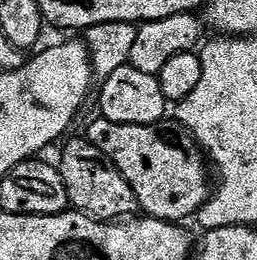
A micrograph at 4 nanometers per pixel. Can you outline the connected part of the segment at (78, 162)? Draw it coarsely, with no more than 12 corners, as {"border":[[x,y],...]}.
{"border":[[75,137],[57,160],[72,210],[118,222],[139,209],[104,153]]}

